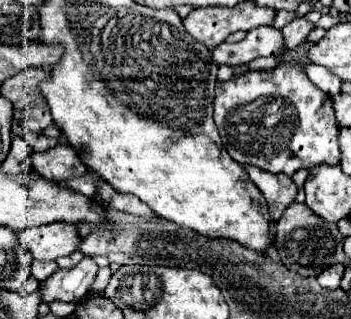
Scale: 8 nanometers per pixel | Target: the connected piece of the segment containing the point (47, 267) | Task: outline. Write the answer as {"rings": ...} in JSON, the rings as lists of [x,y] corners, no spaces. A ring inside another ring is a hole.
{"rings":[[[33,261],[31,263],[31,271],[33,271],[33,275],[35,275],[37,281],[47,279],[55,269],[57,269],[55,261]]]}

